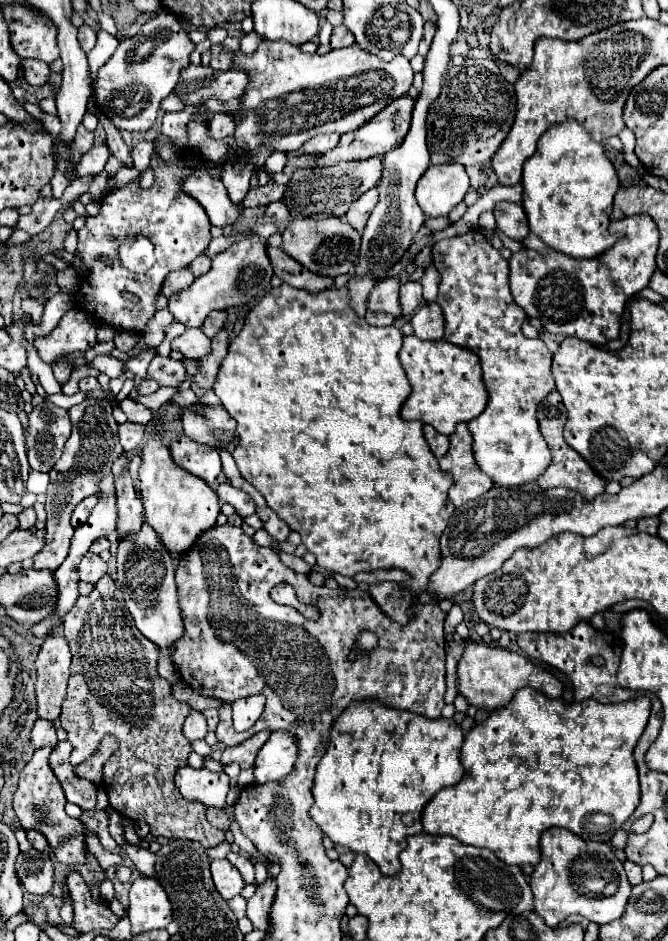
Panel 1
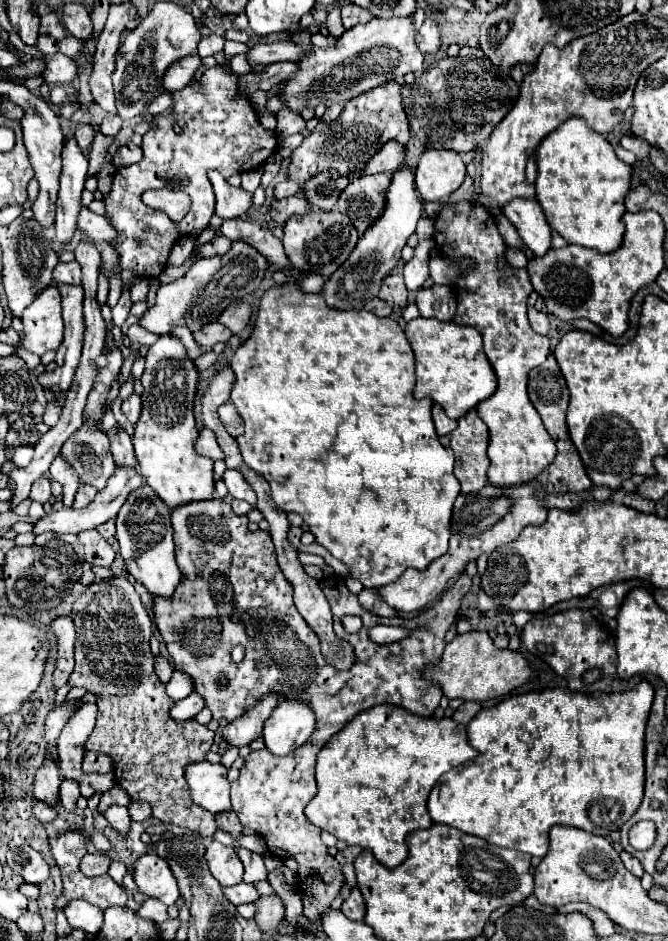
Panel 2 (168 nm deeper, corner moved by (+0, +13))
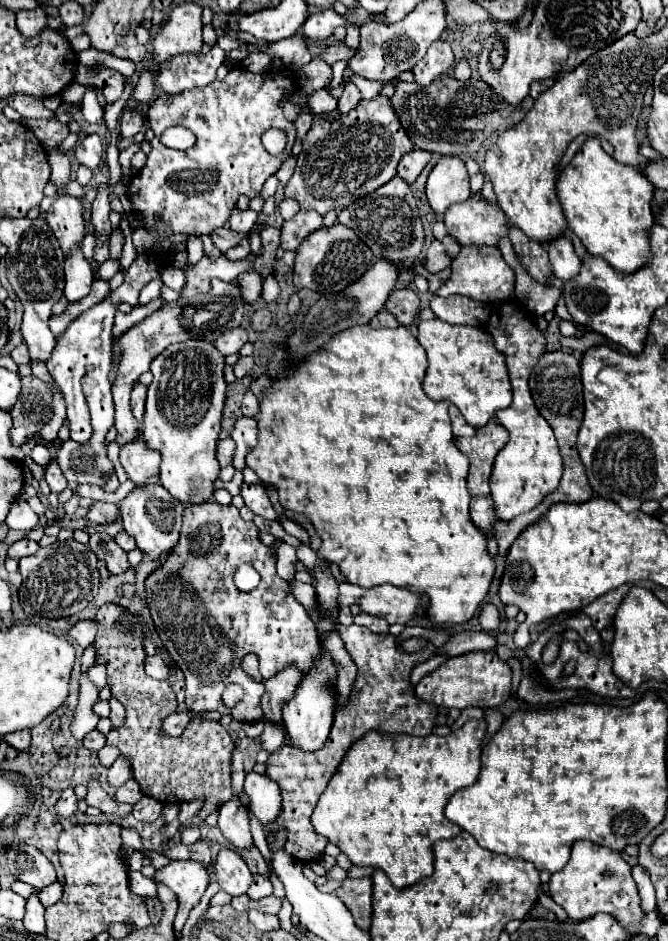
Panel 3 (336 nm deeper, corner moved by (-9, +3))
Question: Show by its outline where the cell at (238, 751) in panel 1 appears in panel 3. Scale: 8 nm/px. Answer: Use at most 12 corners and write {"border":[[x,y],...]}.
{"border":[[295,665],[265,681],[265,721],[281,721],[281,705],[297,691]]}

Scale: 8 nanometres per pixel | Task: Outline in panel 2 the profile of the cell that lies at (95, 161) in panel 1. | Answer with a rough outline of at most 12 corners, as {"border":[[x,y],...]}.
{"border":[[106,115],[100,131],[114,137],[120,131],[122,119],[118,115]]}

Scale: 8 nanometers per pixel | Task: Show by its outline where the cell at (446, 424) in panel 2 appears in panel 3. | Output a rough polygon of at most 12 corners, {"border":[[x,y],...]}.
{"border":[[455,405],[449,407],[455,437],[471,437],[477,431],[463,419]]}

